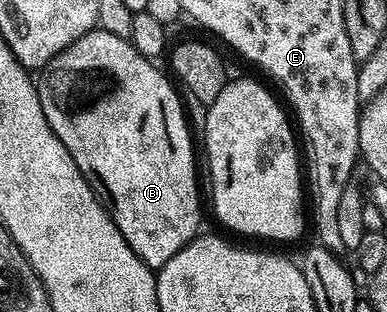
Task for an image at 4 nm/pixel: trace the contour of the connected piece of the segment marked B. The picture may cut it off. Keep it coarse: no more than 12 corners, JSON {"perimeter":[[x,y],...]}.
{"perimeter":[[95,28],[36,83],[48,126],[157,270],[199,235],[171,77]]}

